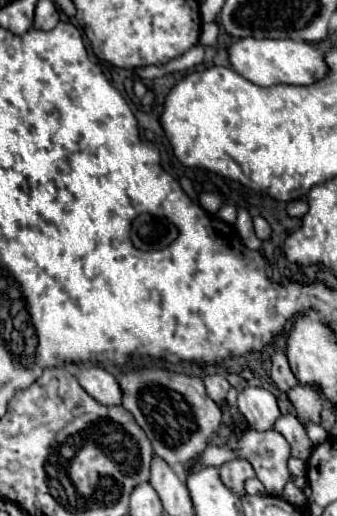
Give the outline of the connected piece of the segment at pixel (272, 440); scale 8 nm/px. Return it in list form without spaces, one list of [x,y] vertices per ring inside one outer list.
[[[245,429],[241,433],[233,433],[227,437],[225,443],[209,443],[207,449],[199,455],[199,459],[195,461],[193,467],[189,467],[185,473],[195,473],[203,467],[219,467],[223,465],[225,461],[231,461],[231,459],[247,459],[259,481],[265,485],[267,493],[273,495],[273,497],[281,497],[283,495],[283,489],[287,485],[287,481],[291,479],[291,471],[287,467],[287,461],[289,461],[289,443],[285,443],[285,437],[279,435],[277,431],[265,431],[265,433],[259,433],[259,431],[253,431],[253,429]]]

